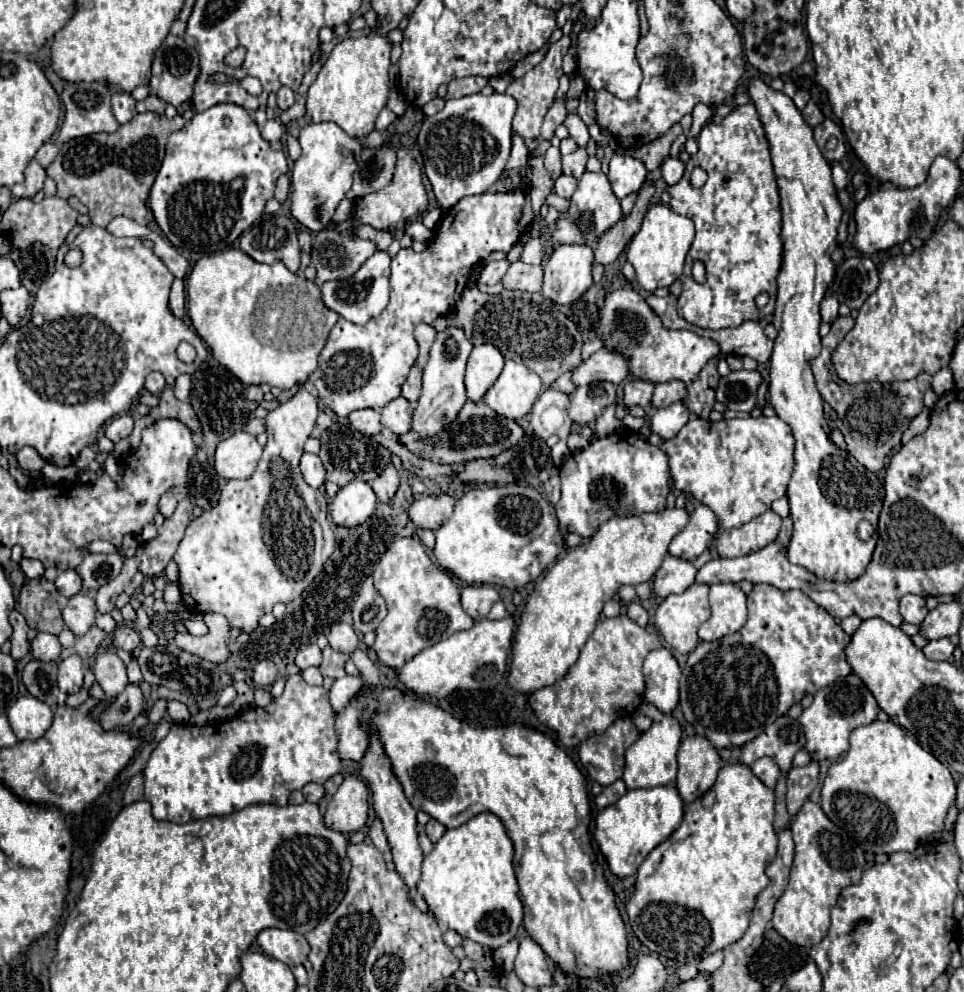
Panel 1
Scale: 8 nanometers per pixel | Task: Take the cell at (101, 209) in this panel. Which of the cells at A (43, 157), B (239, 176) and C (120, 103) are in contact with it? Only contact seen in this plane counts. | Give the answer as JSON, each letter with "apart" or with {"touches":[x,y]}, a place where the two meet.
{"A":{"touches":[55,157]},"B":{"touches":[164,151]},"C":{"touches":[128,121]}}

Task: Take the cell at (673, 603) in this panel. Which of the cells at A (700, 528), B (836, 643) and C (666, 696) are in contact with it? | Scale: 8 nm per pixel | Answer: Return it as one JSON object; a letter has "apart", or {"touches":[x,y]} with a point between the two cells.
{"A":"apart","B":{"touches":[692,650]},"C":{"touches":[671,649]}}

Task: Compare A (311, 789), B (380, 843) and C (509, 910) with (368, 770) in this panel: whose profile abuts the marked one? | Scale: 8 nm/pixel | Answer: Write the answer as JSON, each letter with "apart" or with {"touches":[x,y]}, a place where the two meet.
{"A":"apart","B":{"touches":[384,832]},"C":{"touches":[417,889]}}

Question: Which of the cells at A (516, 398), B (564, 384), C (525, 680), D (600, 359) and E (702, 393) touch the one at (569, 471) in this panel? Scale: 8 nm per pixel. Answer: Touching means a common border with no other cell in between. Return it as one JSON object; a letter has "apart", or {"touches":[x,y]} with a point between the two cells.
{"A":"apart","B":"apart","C":{"touches":[622,514]},"D":"apart","E":"apart"}

